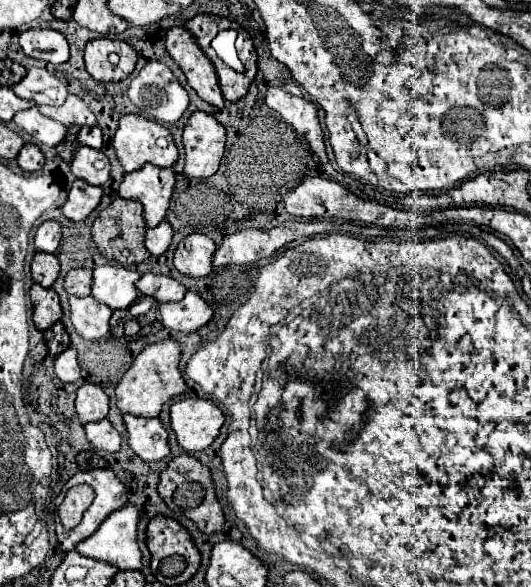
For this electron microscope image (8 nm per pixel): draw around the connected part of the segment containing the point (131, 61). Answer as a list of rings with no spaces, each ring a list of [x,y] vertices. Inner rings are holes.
[[[93,39],[85,47],[85,69],[97,81],[121,81],[135,69],[135,63],[137,53],[125,41]],[[109,53],[117,53],[119,61],[111,63]]]

